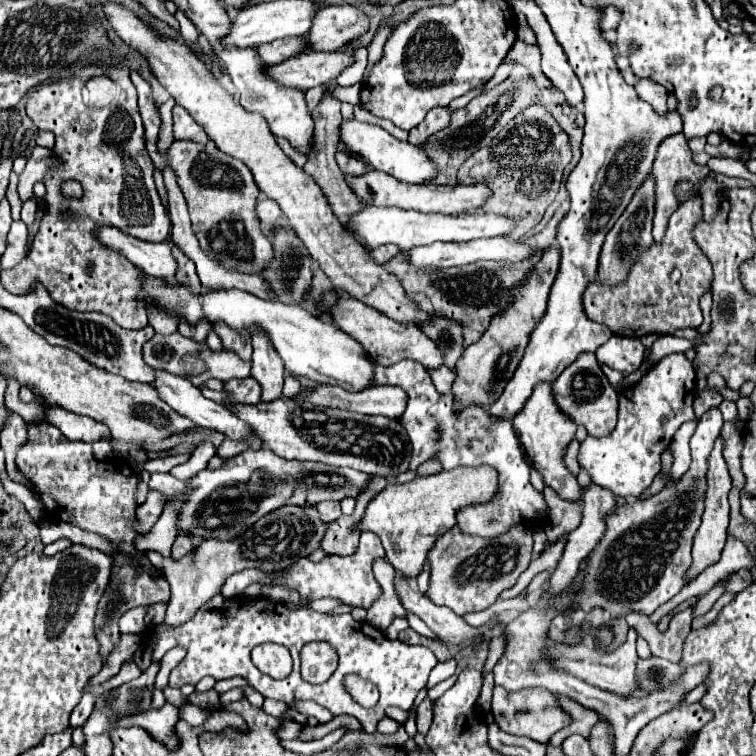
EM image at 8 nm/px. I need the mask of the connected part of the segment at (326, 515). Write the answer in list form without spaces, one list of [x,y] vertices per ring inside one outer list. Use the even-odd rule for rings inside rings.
[[[322,501],[322,503],[318,503],[316,507],[318,507],[318,511],[320,511],[322,521],[326,521],[326,523],[330,523],[330,521],[334,521],[334,519],[338,519],[338,517],[342,515],[342,511],[340,511],[340,501],[338,501],[338,503],[334,503],[334,501]]]

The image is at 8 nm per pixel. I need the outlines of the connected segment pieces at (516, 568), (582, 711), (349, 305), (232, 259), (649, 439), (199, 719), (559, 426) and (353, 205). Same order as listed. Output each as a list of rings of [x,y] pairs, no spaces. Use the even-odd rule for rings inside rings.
[[[522,525],[494,539],[466,537],[464,533],[460,533],[458,527],[452,527],[430,549],[430,583],[424,595],[436,605],[450,607],[456,615],[484,611],[498,599],[504,589],[516,583],[520,573],[528,567],[530,559],[532,535]]]
[[[556,695],[556,699],[558,699],[560,707],[568,713],[568,717],[570,717],[572,721],[570,721],[570,725],[566,725],[564,729],[560,729],[558,733],[552,735],[550,745],[552,745],[552,747],[558,747],[568,735],[574,735],[574,733],[588,737],[592,725],[600,719],[598,711],[594,711],[594,709],[590,709],[590,707],[584,707],[584,705],[578,703],[576,699],[570,699],[570,697],[564,697],[564,695]]]
[[[336,291],[336,303],[330,307],[330,313],[334,323],[342,331],[352,335],[364,347],[364,351],[380,365],[392,365],[402,359],[414,359],[422,363],[426,369],[436,369],[442,365],[440,349],[420,331],[420,327],[414,327],[414,323],[394,323],[394,319],[382,315],[382,311],[366,307],[362,301],[350,295],[338,295],[338,291]]]
[[[130,69],[130,79],[138,89],[138,105],[146,129],[146,149],[160,171],[164,169],[164,165],[170,165],[174,169],[176,181],[186,197],[190,221],[196,231],[198,243],[202,245],[202,251],[216,263],[222,263],[222,267],[226,269],[260,275],[270,265],[270,259],[274,259],[274,247],[264,233],[256,233],[260,229],[260,219],[256,215],[260,191],[254,183],[254,177],[250,175],[250,169],[238,159],[218,151],[214,141],[208,141],[206,145],[194,141],[174,141],[168,151],[168,157],[164,159],[156,149],[160,115],[152,99],[150,83],[144,81],[134,69]]]
[[[672,353],[668,357],[664,357],[662,361],[658,361],[654,367],[648,369],[648,373],[630,389],[622,391],[619,396],[618,403],[618,427],[600,439],[594,439],[592,435],[588,435],[578,449],[578,463],[582,469],[588,471],[588,475],[592,477],[592,481],[604,489],[610,489],[614,495],[626,497],[626,499],[636,499],[650,483],[652,479],[660,473],[660,455],[664,449],[670,447],[670,441],[674,437],[674,433],[678,431],[678,427],[684,421],[694,419],[694,409],[692,409],[692,401],[696,397],[696,387],[694,387],[696,375],[694,375],[694,367],[692,361],[688,361],[684,357],[684,353]]]
[[[182,705],[180,707],[180,719],[186,719],[190,725],[200,727],[208,717],[210,717],[208,709],[202,709],[196,705]]]
[[[538,383],[538,387],[534,387],[530,399],[526,401],[526,407],[522,407],[522,411],[518,411],[518,415],[514,415],[512,425],[526,449],[528,457],[532,459],[534,469],[538,469],[544,475],[544,483],[548,487],[552,487],[562,499],[578,501],[580,487],[576,483],[576,477],[562,463],[562,449],[574,439],[576,423],[568,415],[562,415],[562,409],[558,407],[558,403],[554,403],[552,383]]]
[[[326,91],[320,99],[320,103],[316,105],[316,109],[312,111],[312,119],[314,119],[314,149],[310,153],[310,159],[304,165],[304,171],[320,185],[322,193],[326,195],[330,209],[334,211],[334,215],[340,219],[340,223],[346,223],[348,215],[360,211],[362,201],[350,191],[350,187],[344,181],[344,175],[334,159],[336,149],[338,149],[338,125],[342,123],[342,115],[340,115],[340,101],[332,95],[332,91]]]

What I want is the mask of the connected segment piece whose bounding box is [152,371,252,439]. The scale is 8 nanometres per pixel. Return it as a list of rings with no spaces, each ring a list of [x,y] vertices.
[[[154,371],[154,383],[152,383],[152,387],[156,387],[156,391],[158,391],[158,395],[160,395],[160,399],[164,403],[168,403],[174,411],[178,411],[180,415],[188,417],[196,425],[222,431],[230,439],[244,439],[244,437],[248,437],[252,433],[252,429],[246,423],[242,423],[234,413],[230,413],[226,407],[222,407],[222,403],[214,403],[214,401],[206,399],[200,393],[198,387],[194,387],[188,379],[184,379],[180,375],[174,375],[174,373],[168,373],[168,371]]]

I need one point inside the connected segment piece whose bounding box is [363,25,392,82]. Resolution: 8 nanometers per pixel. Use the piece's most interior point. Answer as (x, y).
(375, 49)

